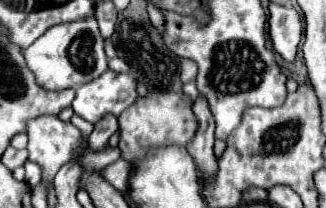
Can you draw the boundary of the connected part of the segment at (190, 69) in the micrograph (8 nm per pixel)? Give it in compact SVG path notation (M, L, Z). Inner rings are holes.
M181 58L181 82L189 82L189 80L195 80L197 76L197 66L195 62L187 60L187 58Z

